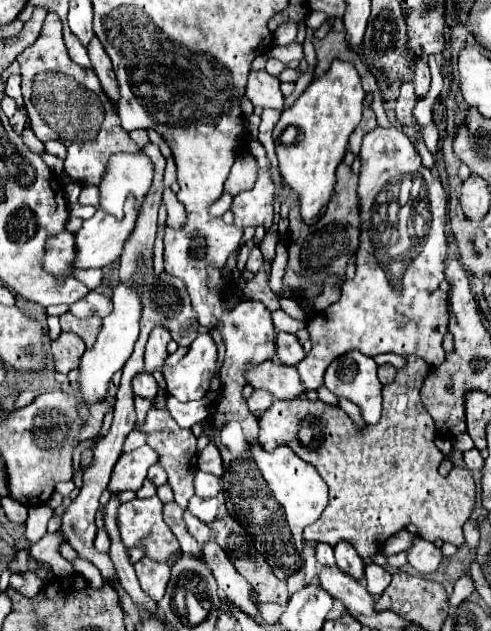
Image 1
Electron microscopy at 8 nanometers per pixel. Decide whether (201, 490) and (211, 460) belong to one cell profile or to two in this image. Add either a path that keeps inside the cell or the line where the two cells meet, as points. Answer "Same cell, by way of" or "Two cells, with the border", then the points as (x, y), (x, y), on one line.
Two cells, with the border (198, 470), (214, 474), (215, 476), (217, 476), (217, 478), (222, 479)

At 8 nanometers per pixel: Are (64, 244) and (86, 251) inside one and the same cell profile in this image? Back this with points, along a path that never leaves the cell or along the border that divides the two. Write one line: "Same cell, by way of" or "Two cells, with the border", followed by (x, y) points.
Two cells, with the border (56, 277), (61, 276), (61, 274), (65, 274), (65, 272), (67, 272), (67, 268), (71, 266), (73, 258), (75, 258), (75, 234)

